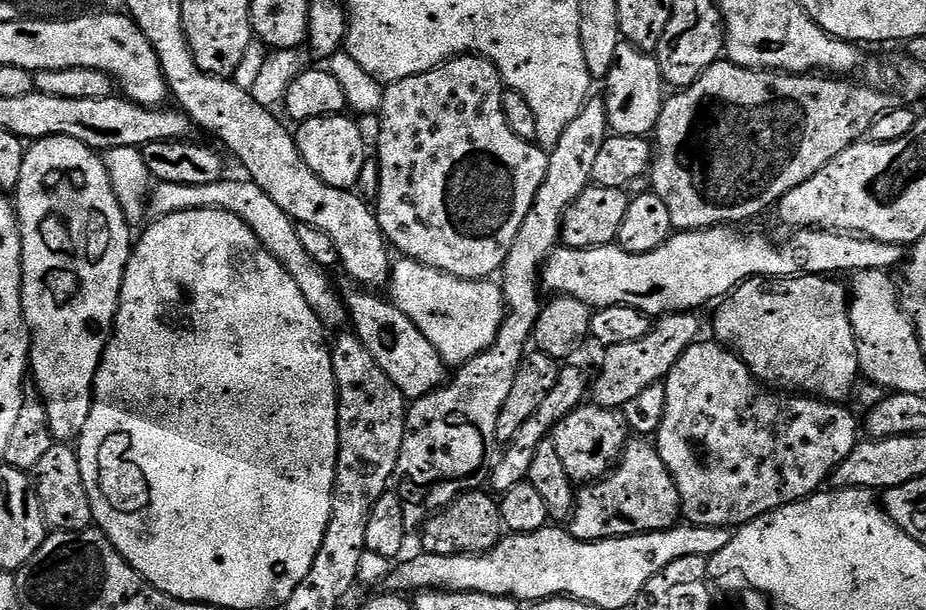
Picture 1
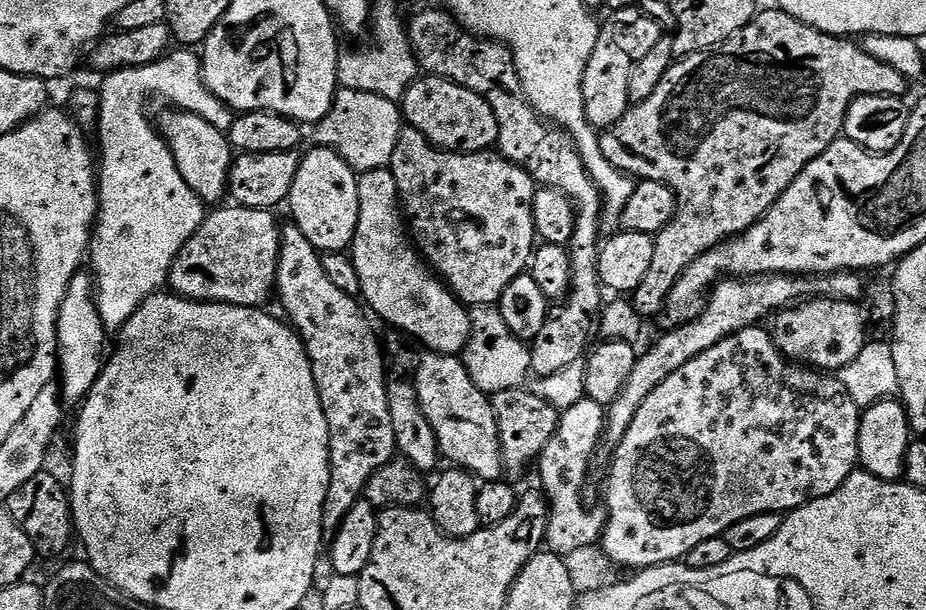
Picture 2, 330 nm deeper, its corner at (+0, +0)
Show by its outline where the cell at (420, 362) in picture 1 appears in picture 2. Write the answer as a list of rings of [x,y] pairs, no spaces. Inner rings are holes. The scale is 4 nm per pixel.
[[[227,206],[228,208],[220,208],[217,212],[209,211],[204,217],[202,226],[190,238],[172,263],[172,272],[168,275],[168,284],[171,291],[180,296],[187,297],[188,300],[197,302],[215,302],[218,304],[237,304],[238,306],[246,306],[247,308],[263,309],[268,299],[273,299],[274,289],[276,286],[276,271],[278,270],[278,262],[280,261],[280,229],[281,225],[276,224],[276,220],[272,217],[271,211],[263,208],[242,208],[239,206]]]

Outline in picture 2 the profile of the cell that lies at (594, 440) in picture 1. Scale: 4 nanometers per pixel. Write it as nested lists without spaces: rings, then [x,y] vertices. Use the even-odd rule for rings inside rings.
[[[501,387],[497,396],[491,397],[494,414],[498,418],[500,431],[500,449],[504,451],[504,476],[509,481],[516,479],[539,461],[542,450],[550,438],[554,438],[556,428],[560,425],[560,412],[545,400],[539,391],[527,392],[527,387]]]

